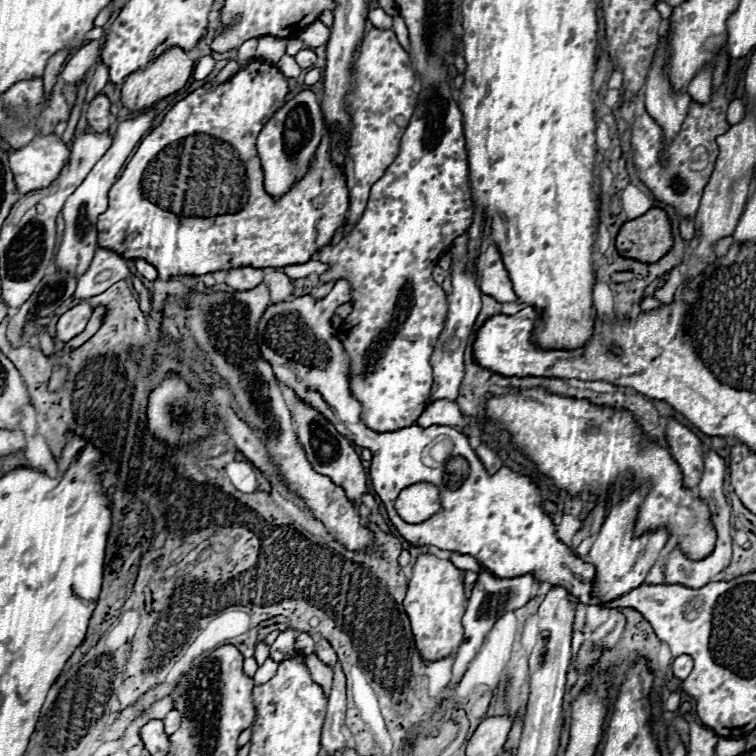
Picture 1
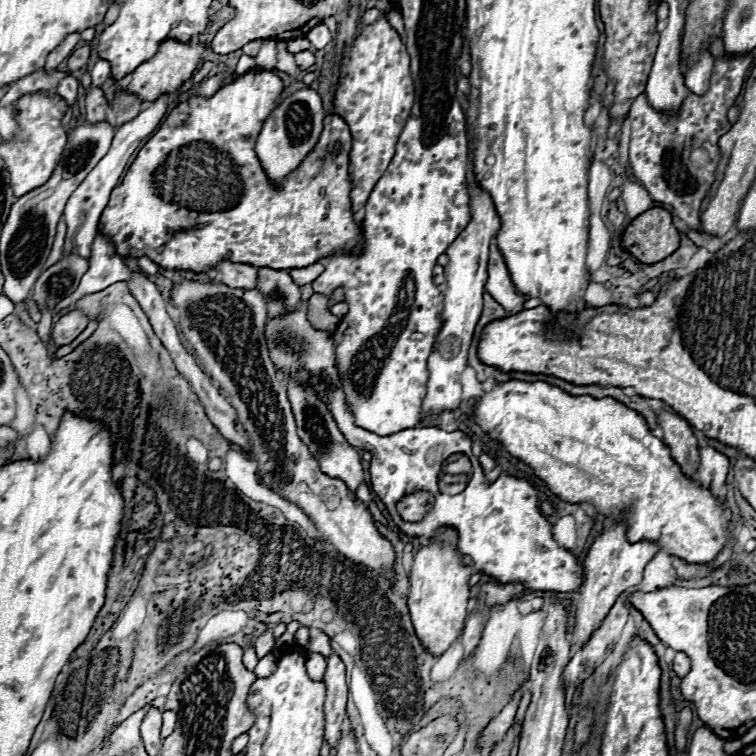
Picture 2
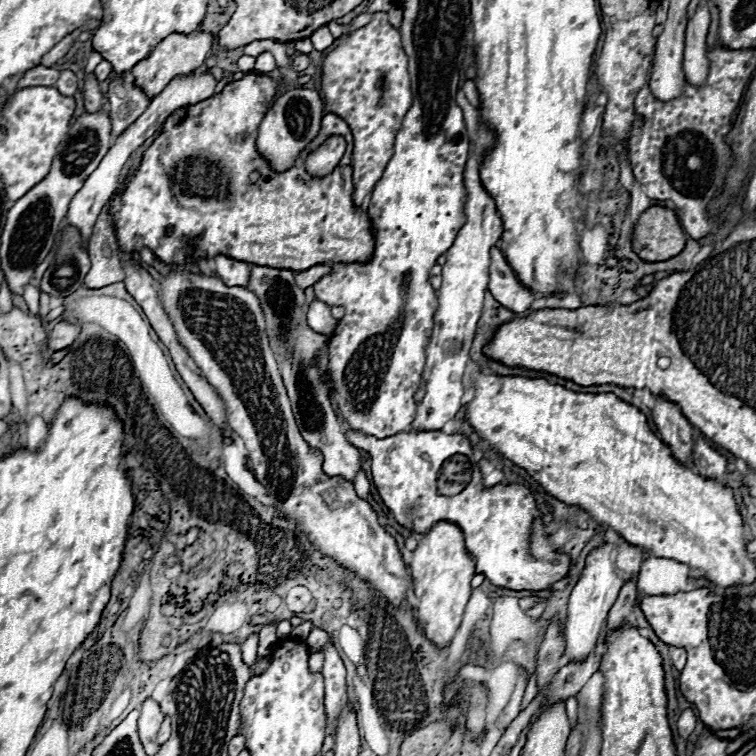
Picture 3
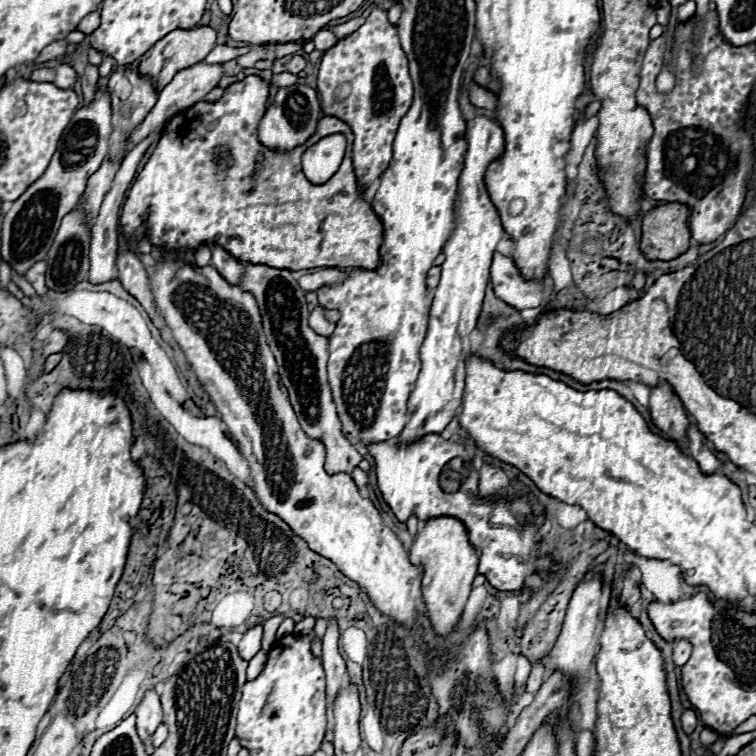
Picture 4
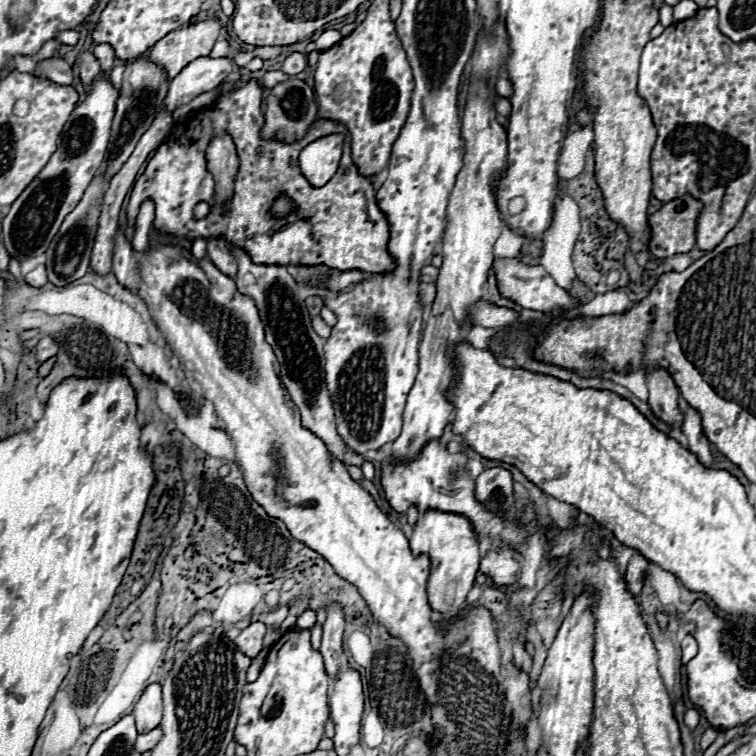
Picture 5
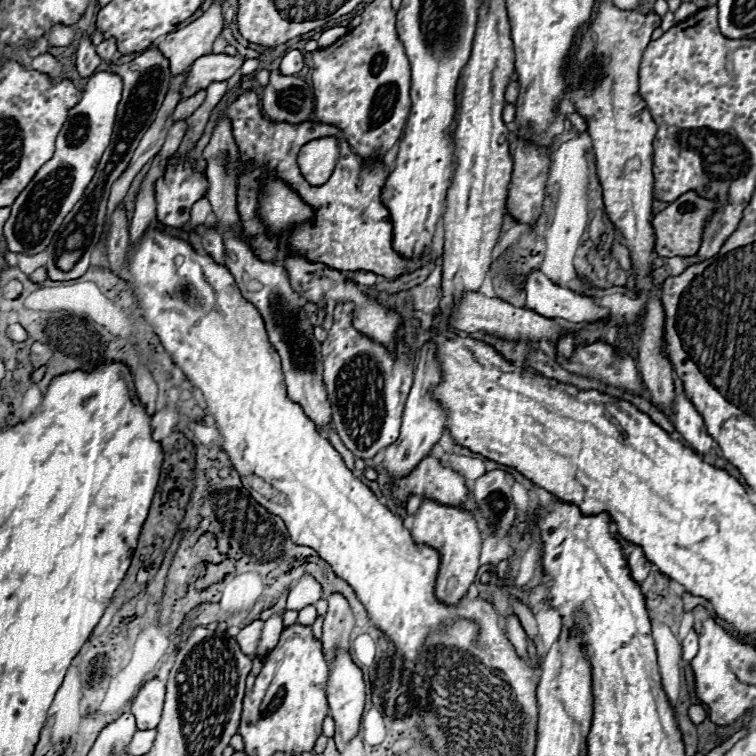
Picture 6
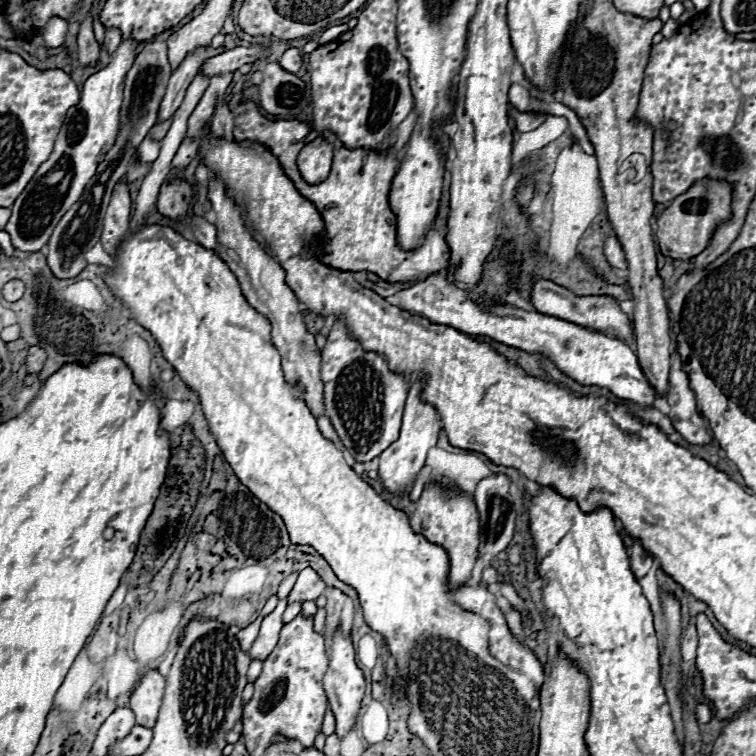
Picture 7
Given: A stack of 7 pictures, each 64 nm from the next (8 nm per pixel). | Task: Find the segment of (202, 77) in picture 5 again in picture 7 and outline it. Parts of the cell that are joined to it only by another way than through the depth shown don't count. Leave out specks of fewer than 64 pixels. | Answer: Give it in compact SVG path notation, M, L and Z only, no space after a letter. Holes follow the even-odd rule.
M252 44L250 46L240 46L240 48L234 48L234 50L228 50L228 52L206 58L200 66L200 74L204 74L206 78L220 76L220 74L230 74L230 72L236 72L240 66L244 66L248 62L256 62L256 60L266 58L268 54L270 52L264 50L262 46L252 46Z

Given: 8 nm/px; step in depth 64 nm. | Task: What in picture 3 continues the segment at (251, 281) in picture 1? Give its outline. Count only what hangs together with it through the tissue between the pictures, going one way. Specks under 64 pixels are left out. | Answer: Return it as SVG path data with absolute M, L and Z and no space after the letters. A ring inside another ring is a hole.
M216 256L214 262L216 262L216 272L226 286L248 286L252 268L250 264L232 260L228 256Z

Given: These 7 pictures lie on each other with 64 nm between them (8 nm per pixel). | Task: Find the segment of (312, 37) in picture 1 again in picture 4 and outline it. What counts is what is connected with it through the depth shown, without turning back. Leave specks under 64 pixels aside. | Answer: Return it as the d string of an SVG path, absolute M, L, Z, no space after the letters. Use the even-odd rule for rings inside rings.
M320 30L316 36L314 36L314 44L316 44L316 50L328 50L332 48L332 44L336 44L336 36L330 32L330 30Z

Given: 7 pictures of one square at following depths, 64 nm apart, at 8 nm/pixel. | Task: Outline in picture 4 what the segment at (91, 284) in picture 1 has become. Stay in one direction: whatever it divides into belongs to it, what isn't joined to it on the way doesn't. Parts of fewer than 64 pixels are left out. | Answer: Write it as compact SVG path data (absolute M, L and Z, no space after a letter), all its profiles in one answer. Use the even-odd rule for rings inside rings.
M158 128L156 132L152 132L152 136L144 138L124 160L122 160L122 166L114 178L114 184L112 184L112 190L108 192L108 196L104 198L102 202L102 208L100 208L100 214L98 218L94 220L92 224L92 240L90 240L90 272L88 272L88 280L92 284L102 284L102 282L110 282L110 280L118 280L118 268L116 268L116 256L118 256L118 210L120 210L120 204L124 202L124 194L132 182L132 178L136 176L136 168L146 152L146 148L156 142L162 134L162 128Z

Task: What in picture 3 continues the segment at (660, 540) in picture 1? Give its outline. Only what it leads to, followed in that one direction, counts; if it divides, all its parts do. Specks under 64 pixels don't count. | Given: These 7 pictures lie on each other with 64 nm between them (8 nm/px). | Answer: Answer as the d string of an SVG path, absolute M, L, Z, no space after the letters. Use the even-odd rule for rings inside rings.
M604 542L602 546L594 548L588 554L582 576L570 594L568 618L564 624L564 640L566 640L566 654L564 656L568 658L568 662L582 660L594 650L598 636L600 636L600 630L606 624L606 616L608 616L612 604L616 602L620 588L626 582L638 578L640 566L646 558L650 558L650 554L644 548L632 546L628 542L618 542L618 544Z

